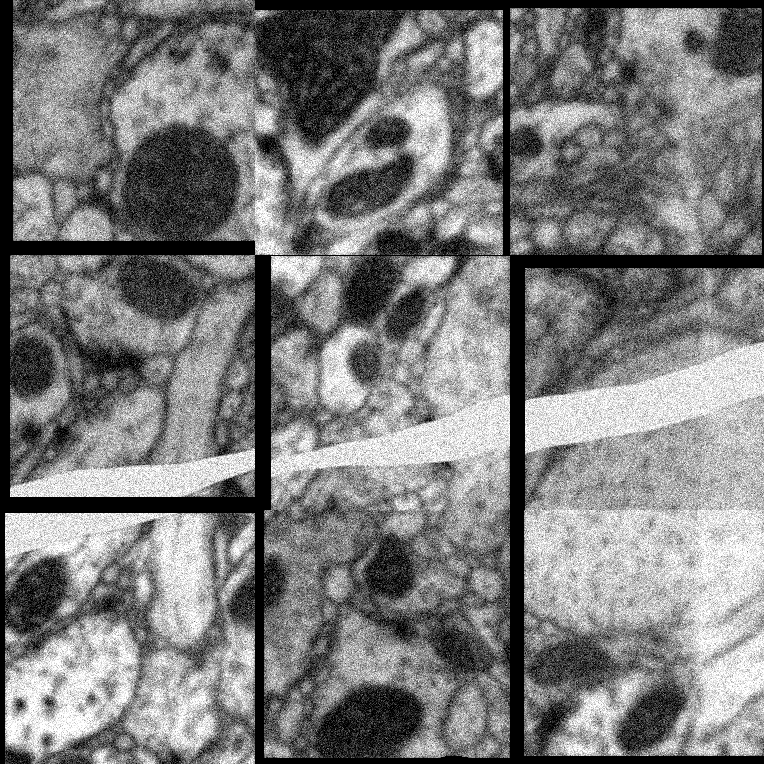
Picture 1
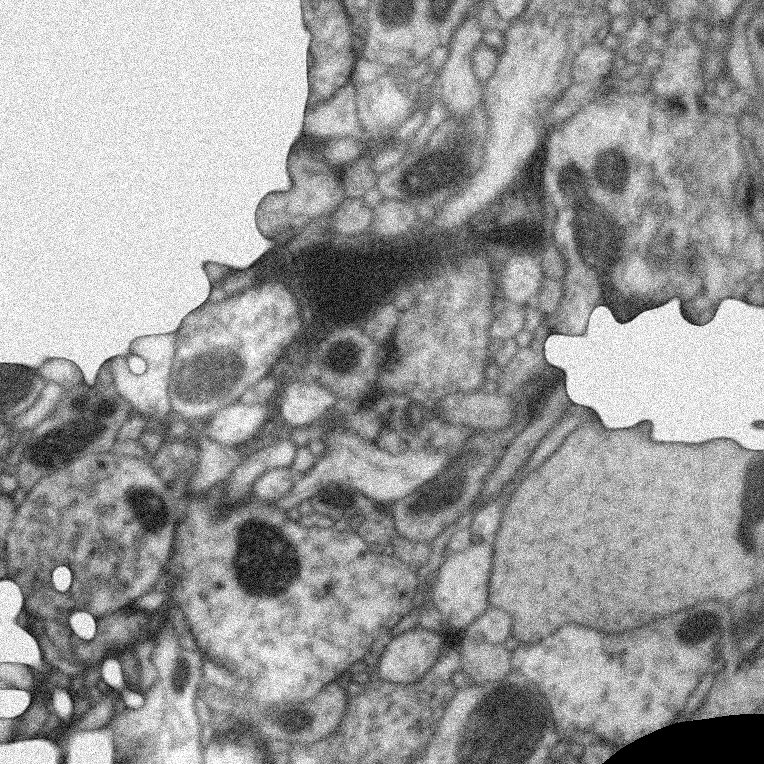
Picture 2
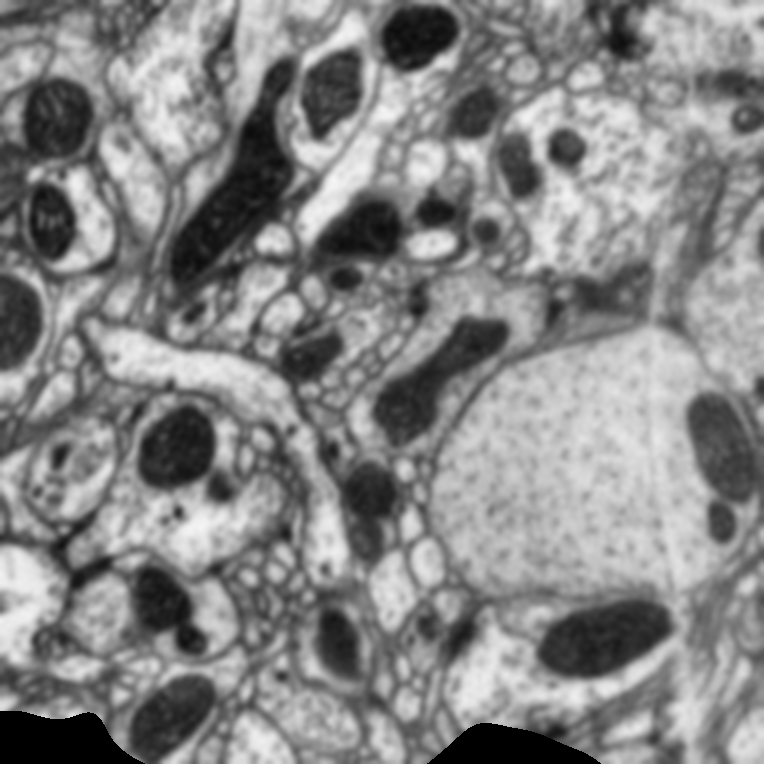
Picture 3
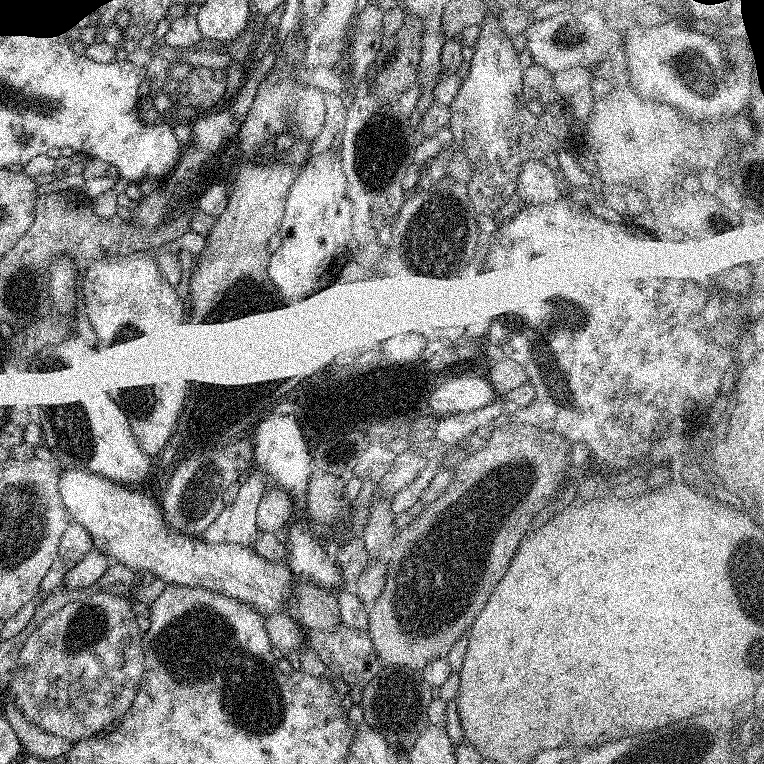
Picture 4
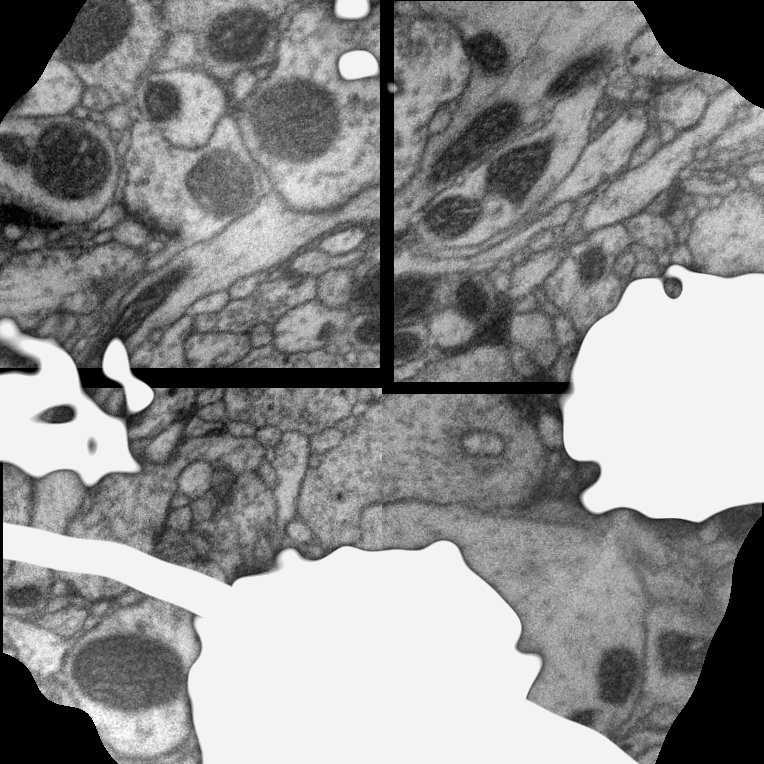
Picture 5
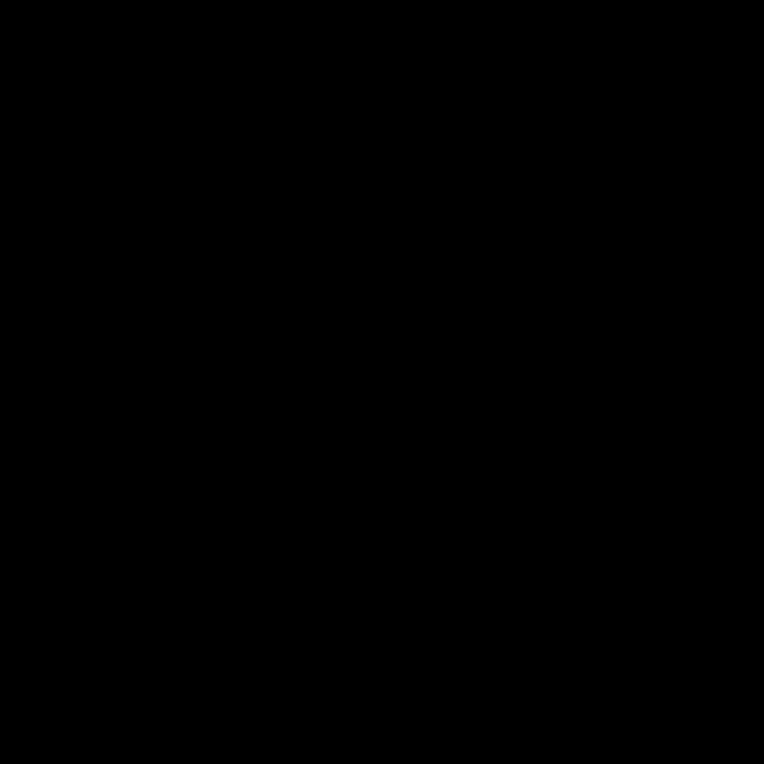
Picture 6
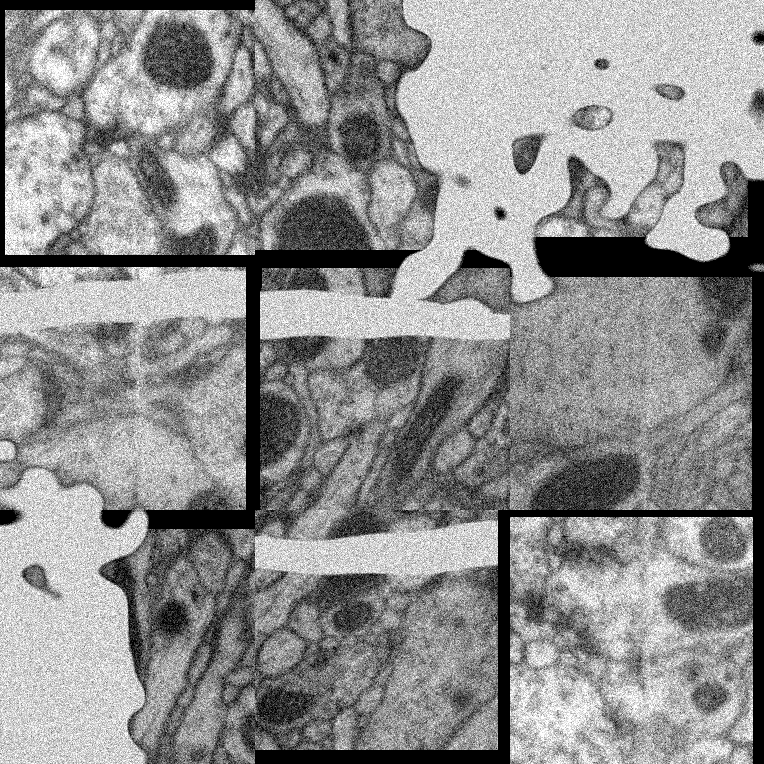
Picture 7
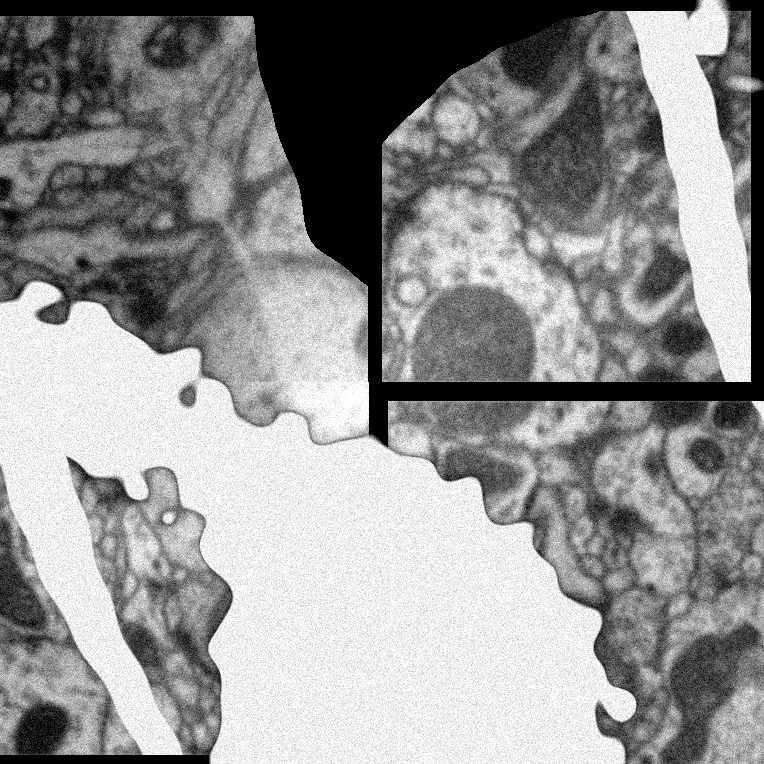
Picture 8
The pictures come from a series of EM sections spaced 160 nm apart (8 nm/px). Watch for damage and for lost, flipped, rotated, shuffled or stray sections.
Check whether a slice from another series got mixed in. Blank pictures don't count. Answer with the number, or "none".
none

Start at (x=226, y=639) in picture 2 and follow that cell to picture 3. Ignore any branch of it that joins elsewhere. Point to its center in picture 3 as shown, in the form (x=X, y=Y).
(x=176, y=485)

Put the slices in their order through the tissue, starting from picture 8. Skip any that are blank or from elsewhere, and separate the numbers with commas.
8, 1, 5, 7, 3, 4, 2

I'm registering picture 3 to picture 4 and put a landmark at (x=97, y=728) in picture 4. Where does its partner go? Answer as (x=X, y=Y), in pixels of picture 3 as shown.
(x=71, y=529)

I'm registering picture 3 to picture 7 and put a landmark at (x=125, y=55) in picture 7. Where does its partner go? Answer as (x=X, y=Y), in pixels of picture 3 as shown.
(x=138, y=461)

